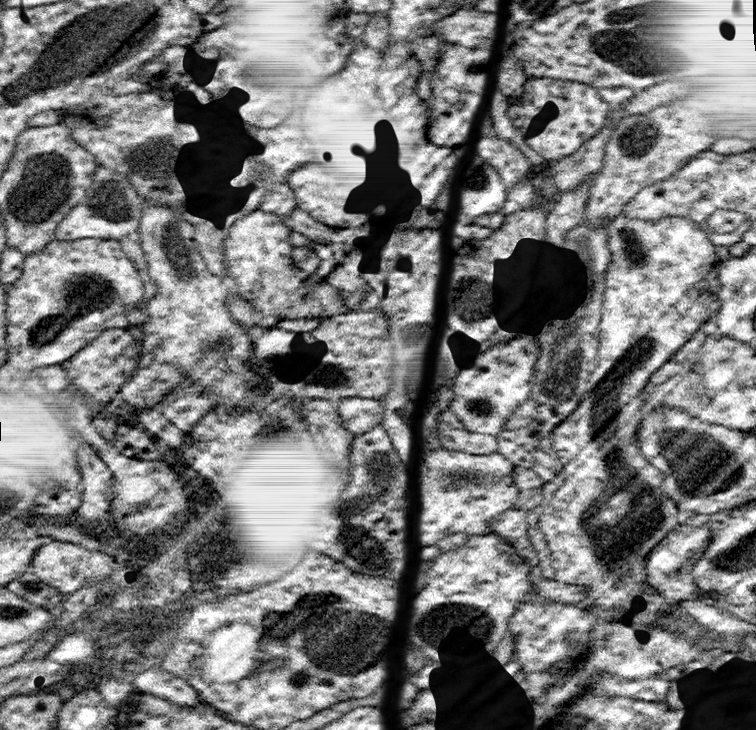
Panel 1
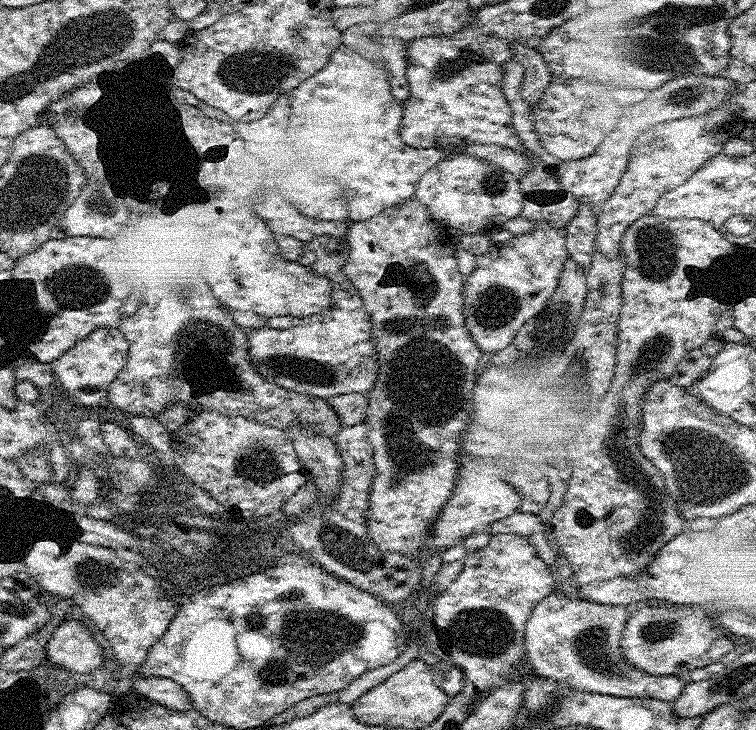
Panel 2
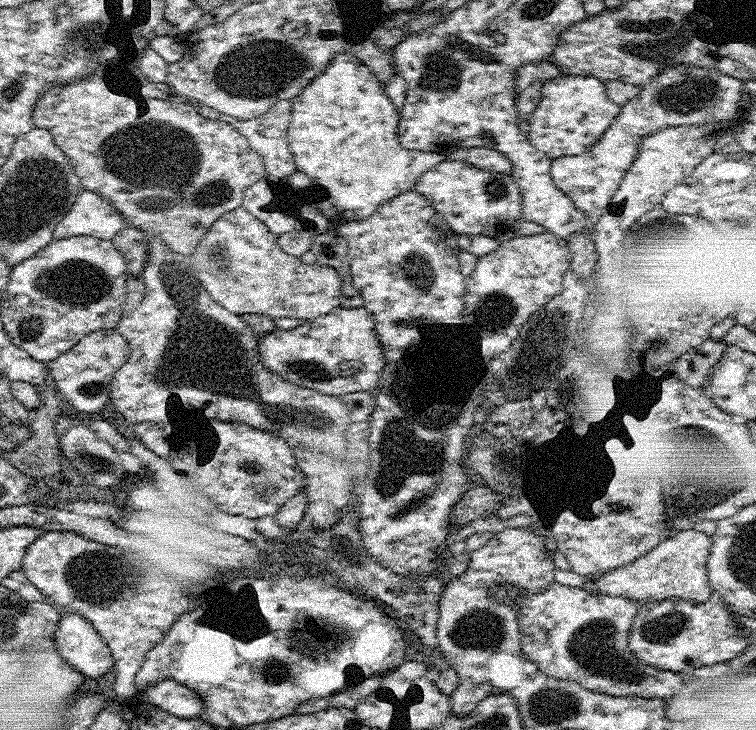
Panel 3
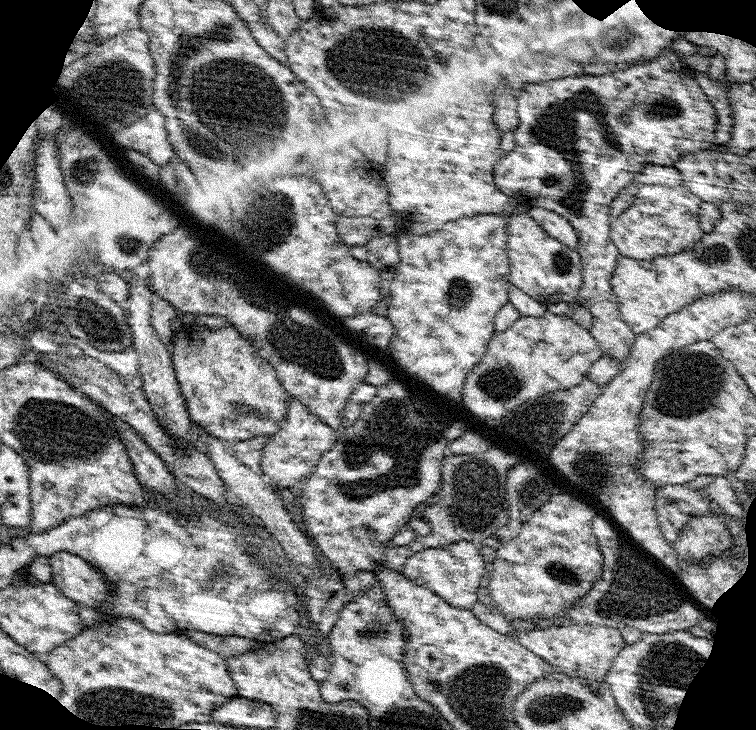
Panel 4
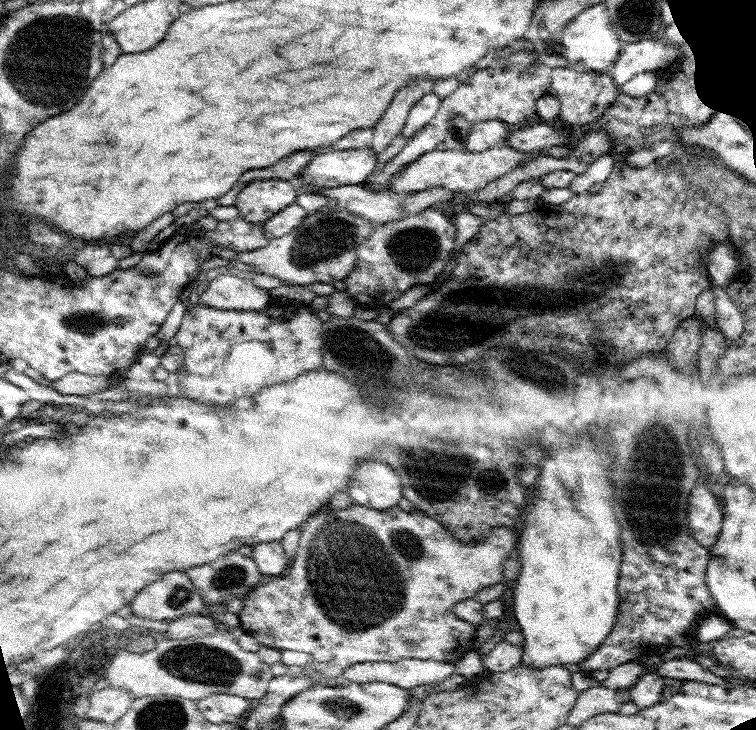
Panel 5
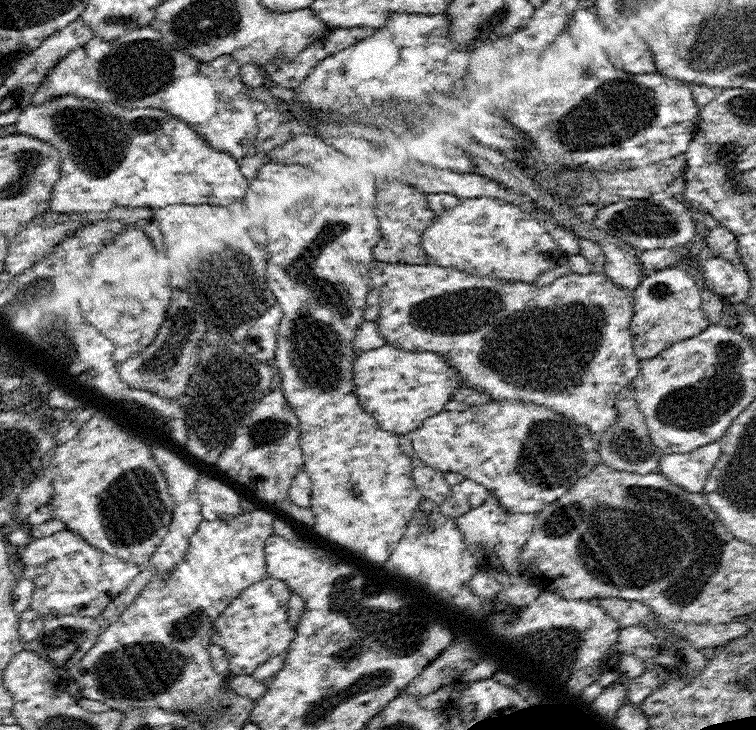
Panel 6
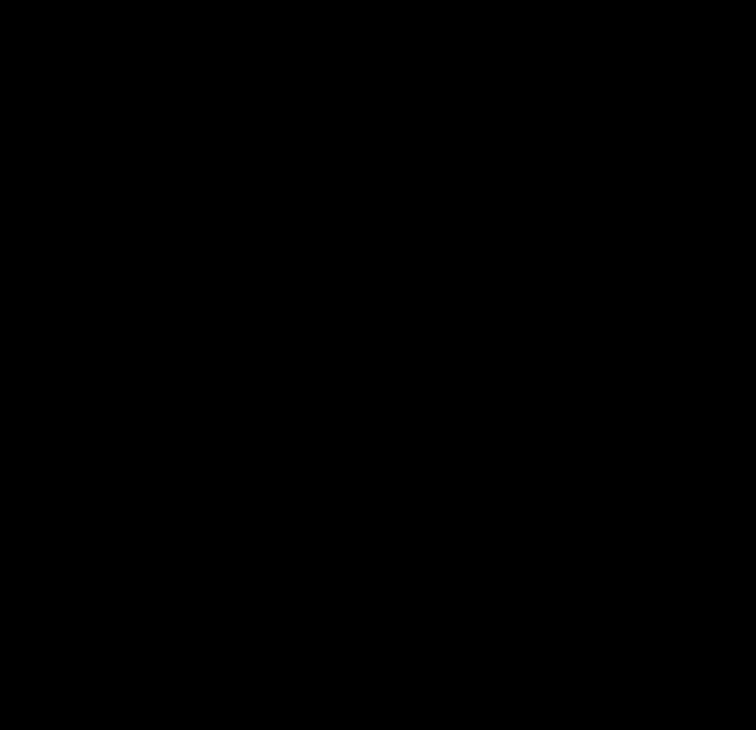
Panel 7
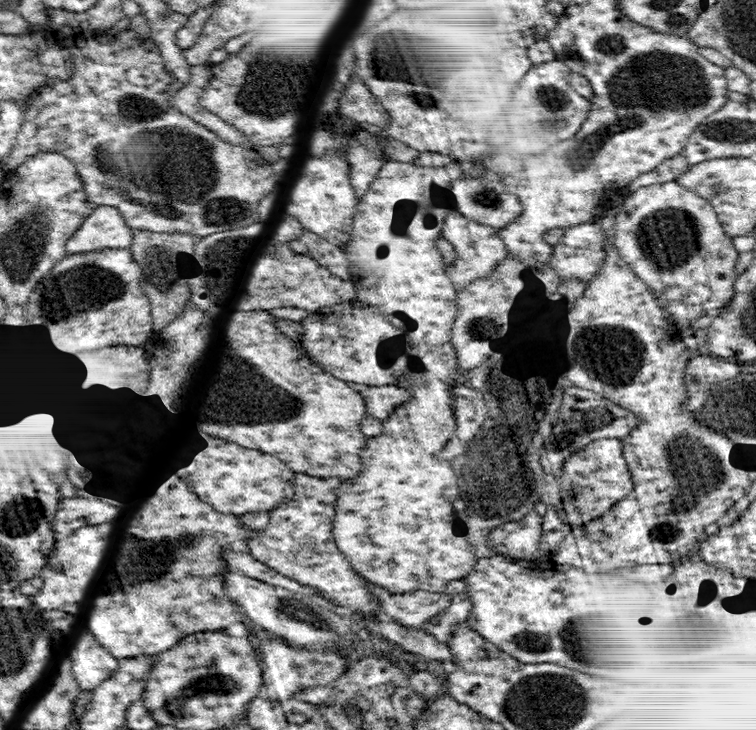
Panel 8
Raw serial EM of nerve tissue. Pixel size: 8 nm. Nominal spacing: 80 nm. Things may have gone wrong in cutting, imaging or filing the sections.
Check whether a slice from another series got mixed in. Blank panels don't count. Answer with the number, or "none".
5

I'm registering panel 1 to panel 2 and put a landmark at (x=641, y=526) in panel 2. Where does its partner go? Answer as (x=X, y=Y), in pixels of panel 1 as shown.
(x=629, y=524)

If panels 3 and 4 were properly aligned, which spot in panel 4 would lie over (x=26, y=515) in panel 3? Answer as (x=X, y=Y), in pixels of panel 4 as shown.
(x=11, y=341)

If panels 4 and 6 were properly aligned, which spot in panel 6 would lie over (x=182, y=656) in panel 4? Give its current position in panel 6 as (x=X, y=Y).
(x=369, y=7)

